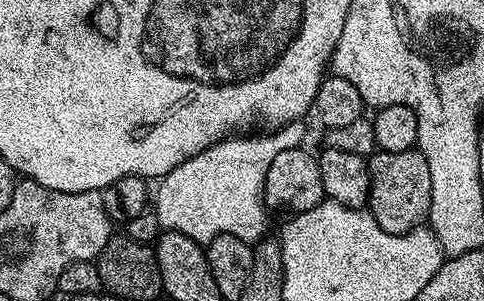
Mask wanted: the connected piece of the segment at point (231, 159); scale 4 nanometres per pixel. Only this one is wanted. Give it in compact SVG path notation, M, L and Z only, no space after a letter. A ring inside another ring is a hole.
M293 122L249 140L244 134L233 134L170 170L154 188L154 211L161 229L186 234L205 246L221 234L259 241L265 235L266 208L260 203L264 199L264 170L274 162L274 154L305 143L302 125ZM252 200L257 200L257 204L252 204Z

